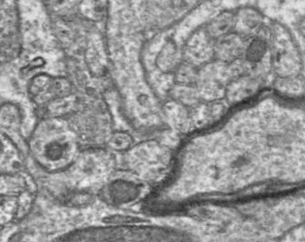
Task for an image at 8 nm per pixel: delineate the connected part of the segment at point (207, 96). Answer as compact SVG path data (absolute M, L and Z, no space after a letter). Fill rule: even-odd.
M214 58L197 69L194 86L202 102L210 104L225 98L227 86L231 82L227 65L228 63Z

